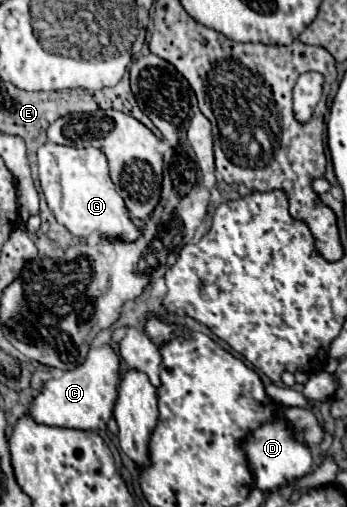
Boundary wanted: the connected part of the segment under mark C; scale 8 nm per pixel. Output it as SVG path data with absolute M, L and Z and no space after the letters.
M104 344L102 348L92 348L82 366L48 380L44 388L30 400L26 414L32 416L38 424L46 424L46 426L106 430L106 424L112 418L112 410L116 402L118 368L120 368L118 356L110 344Z

